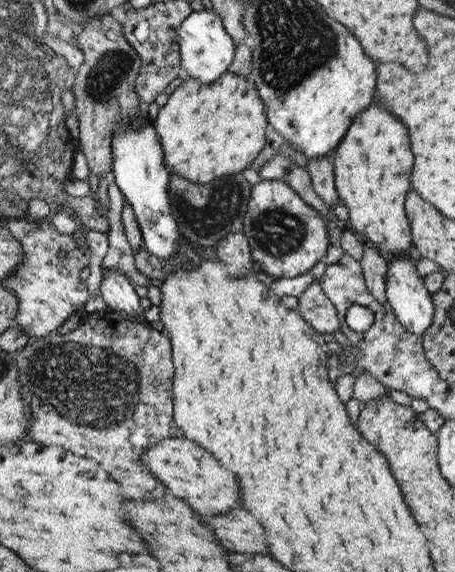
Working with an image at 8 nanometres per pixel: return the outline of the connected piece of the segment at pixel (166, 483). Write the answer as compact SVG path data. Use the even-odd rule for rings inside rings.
M183 436L162 438L146 447L138 460L169 493L188 504L192 512L200 514L203 518L224 513L232 508L232 505L240 505L238 495L240 484L236 476L230 470L224 470L210 452L206 452L204 448Z

